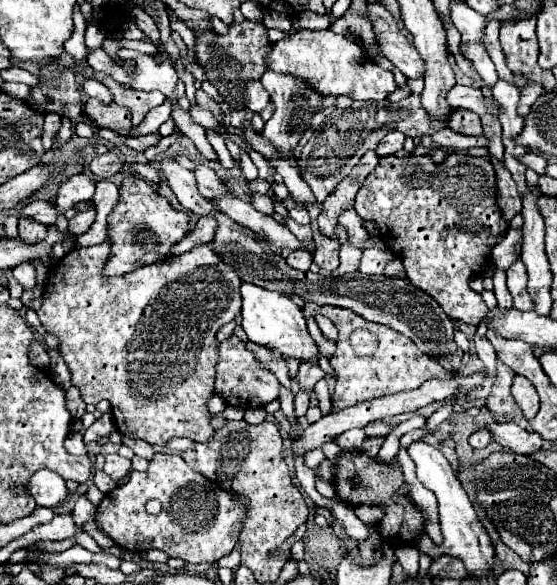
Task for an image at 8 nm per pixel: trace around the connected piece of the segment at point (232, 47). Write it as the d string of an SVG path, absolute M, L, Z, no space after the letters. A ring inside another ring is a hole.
M243 21L243 23L233 23L227 35L207 33L203 37L197 35L195 39L197 57L201 59L199 65L203 67L207 79L217 87L219 95L225 99L225 103L231 109L247 107L247 99L245 99L247 81L259 79L265 73L265 55L271 51L271 43L265 33L267 29L263 23Z

